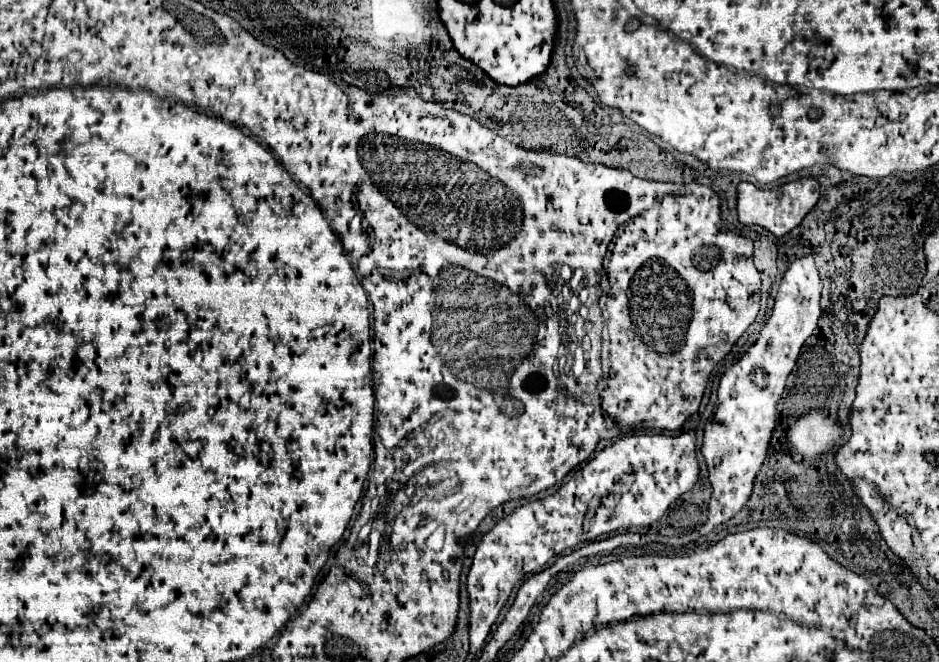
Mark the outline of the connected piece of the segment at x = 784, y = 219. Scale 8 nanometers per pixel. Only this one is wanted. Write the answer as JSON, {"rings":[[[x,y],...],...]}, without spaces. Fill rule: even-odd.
{"rings":[[[802,177],[790,183],[784,183],[776,189],[760,189],[754,183],[742,181],[738,185],[738,221],[742,225],[760,225],[774,233],[776,237],[782,237],[784,233],[792,231],[800,225],[804,215],[816,205],[820,197],[820,185],[816,177]]]}

